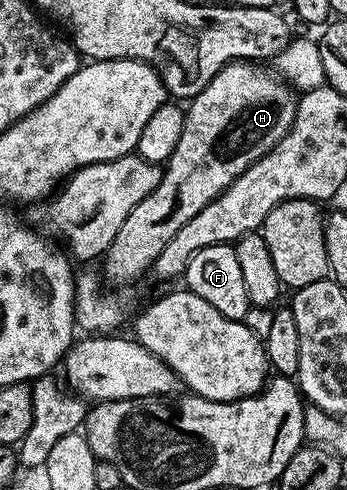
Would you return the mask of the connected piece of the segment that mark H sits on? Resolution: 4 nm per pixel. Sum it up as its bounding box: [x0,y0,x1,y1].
[102,60,298,286]

